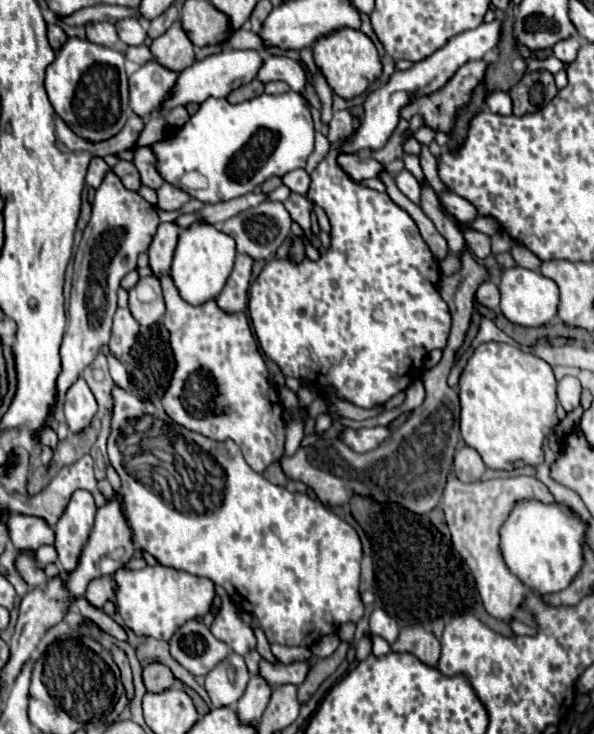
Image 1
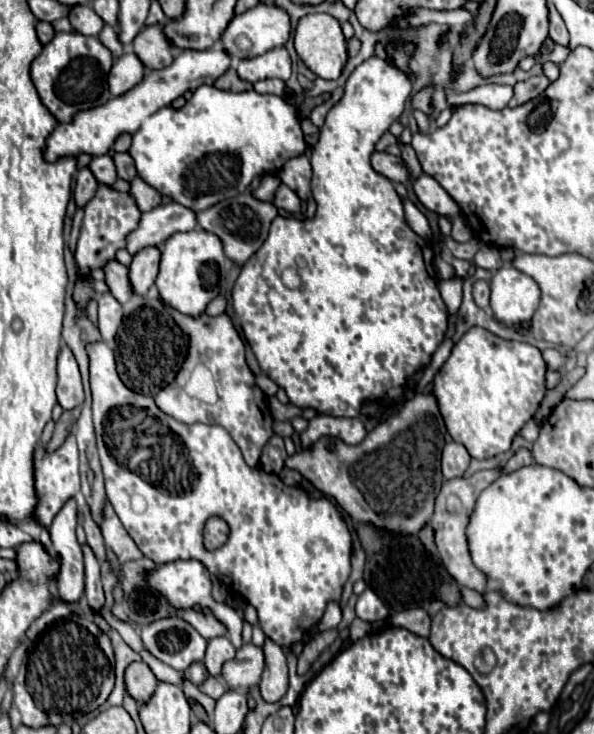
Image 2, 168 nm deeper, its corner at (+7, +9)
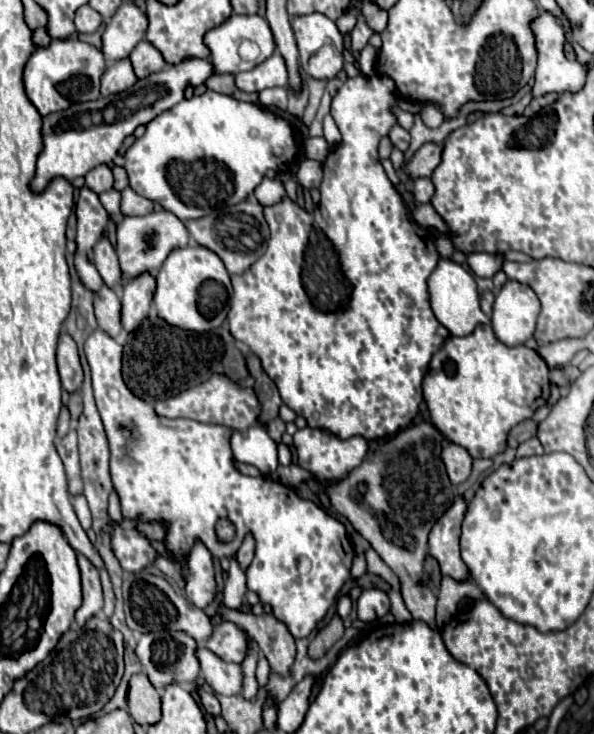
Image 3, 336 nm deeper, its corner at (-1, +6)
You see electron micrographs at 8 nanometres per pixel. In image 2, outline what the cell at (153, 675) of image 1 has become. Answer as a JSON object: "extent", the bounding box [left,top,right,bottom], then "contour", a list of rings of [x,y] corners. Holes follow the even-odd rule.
{"extent":[125,661,157,701],"contour":[[[137,661],[127,667],[125,685],[127,685],[127,693],[131,697],[135,697],[137,701],[147,701],[157,687],[157,677],[153,675],[153,671],[149,669],[147,663]]]}

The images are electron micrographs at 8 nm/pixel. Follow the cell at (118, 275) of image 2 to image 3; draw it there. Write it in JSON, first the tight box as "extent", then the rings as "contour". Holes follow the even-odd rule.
{"extent":[93,238,121,286],"contour":[[[99,238],[99,242],[95,244],[93,248],[93,264],[97,266],[103,282],[107,286],[117,286],[121,284],[121,278],[119,278],[119,260],[117,260],[117,254],[115,254],[115,248],[111,246],[109,238]]]}

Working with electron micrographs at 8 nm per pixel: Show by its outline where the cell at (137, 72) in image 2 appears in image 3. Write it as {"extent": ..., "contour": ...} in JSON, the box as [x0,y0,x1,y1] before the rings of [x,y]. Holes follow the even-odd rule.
{"extent":[101,58,137,96],"contour":[[[127,58],[119,60],[103,72],[103,76],[101,76],[101,94],[103,96],[119,94],[123,90],[129,90],[135,82],[137,82],[137,78],[135,78],[135,72],[131,70],[131,62],[127,62]]]}

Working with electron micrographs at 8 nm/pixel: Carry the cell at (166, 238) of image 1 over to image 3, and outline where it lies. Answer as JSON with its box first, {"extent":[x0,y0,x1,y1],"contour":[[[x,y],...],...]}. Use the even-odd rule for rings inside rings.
{"extent":[121,274,155,332],"contour":[[[143,274],[143,278],[135,278],[135,282],[123,282],[121,324],[125,332],[135,332],[147,318],[153,292],[155,280],[149,274]]]}

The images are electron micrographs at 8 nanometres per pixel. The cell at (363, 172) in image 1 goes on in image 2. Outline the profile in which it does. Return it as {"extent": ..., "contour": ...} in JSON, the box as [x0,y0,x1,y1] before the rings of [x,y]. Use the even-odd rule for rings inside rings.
{"extent":[371,151,409,183],"contour":[[[375,151],[375,153],[371,155],[371,167],[373,167],[377,173],[381,173],[383,177],[387,177],[387,179],[391,179],[391,181],[395,181],[395,183],[405,183],[405,181],[409,179],[403,161],[401,161],[399,157],[389,155],[389,153],[379,153],[379,151]]]}

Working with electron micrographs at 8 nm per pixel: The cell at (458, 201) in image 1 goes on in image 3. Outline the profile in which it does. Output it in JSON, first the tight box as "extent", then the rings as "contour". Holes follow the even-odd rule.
{"extent":[413,178,435,202],"contour":[[[415,178],[413,182],[413,196],[417,192],[417,202],[429,202],[431,194],[435,194],[435,186],[431,178]]]}

